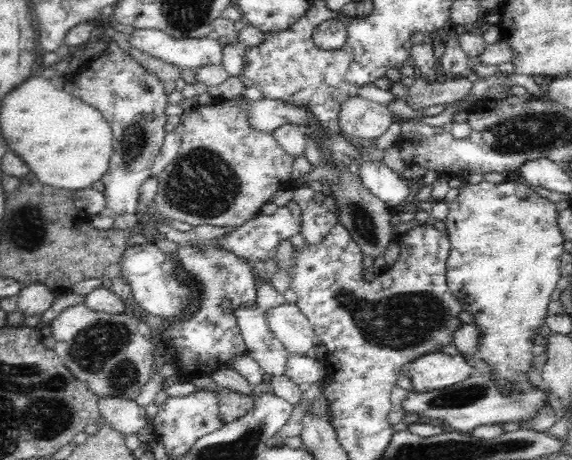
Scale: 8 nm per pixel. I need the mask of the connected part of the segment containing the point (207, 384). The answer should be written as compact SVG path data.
M179 375L179 383L193 383L199 391L215 391L221 399L221 417L227 423L245 417L255 407L255 399L257 399L255 395L243 395L243 393L223 389L217 383L213 383L211 377L193 377L189 381L183 381Z

